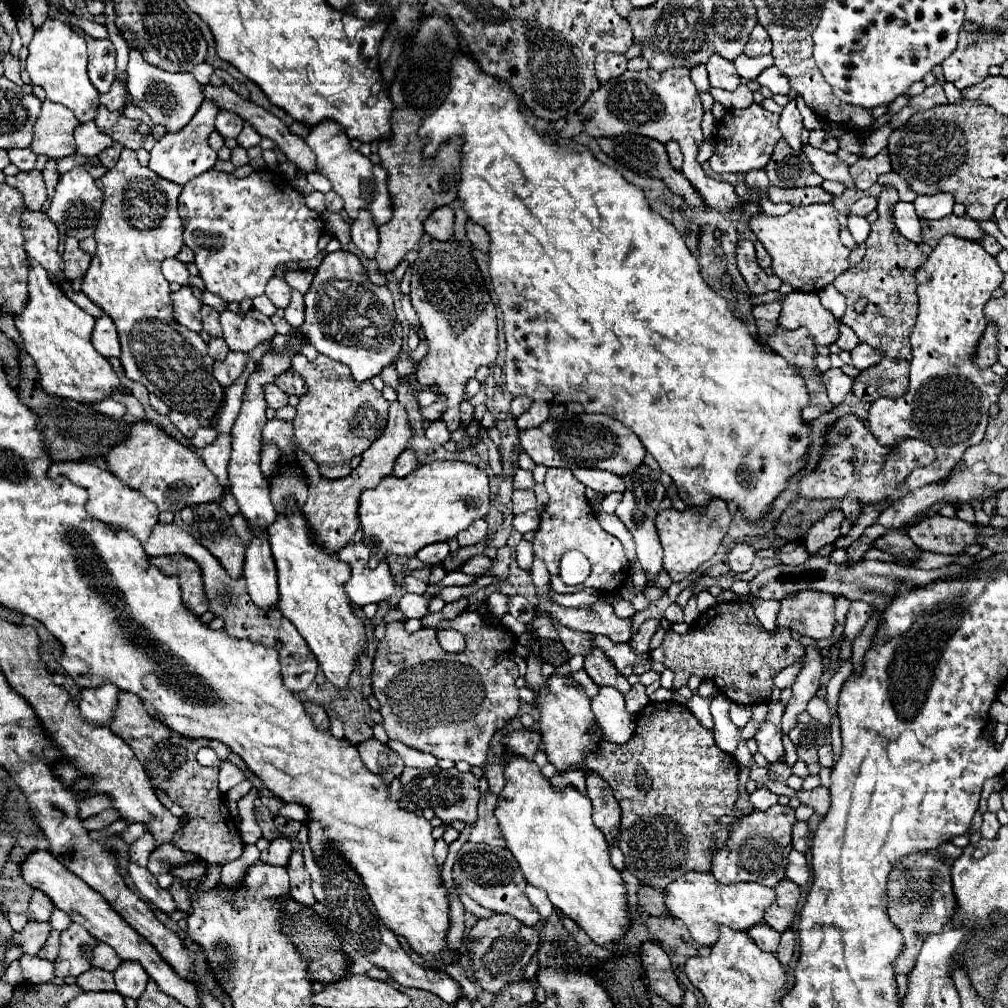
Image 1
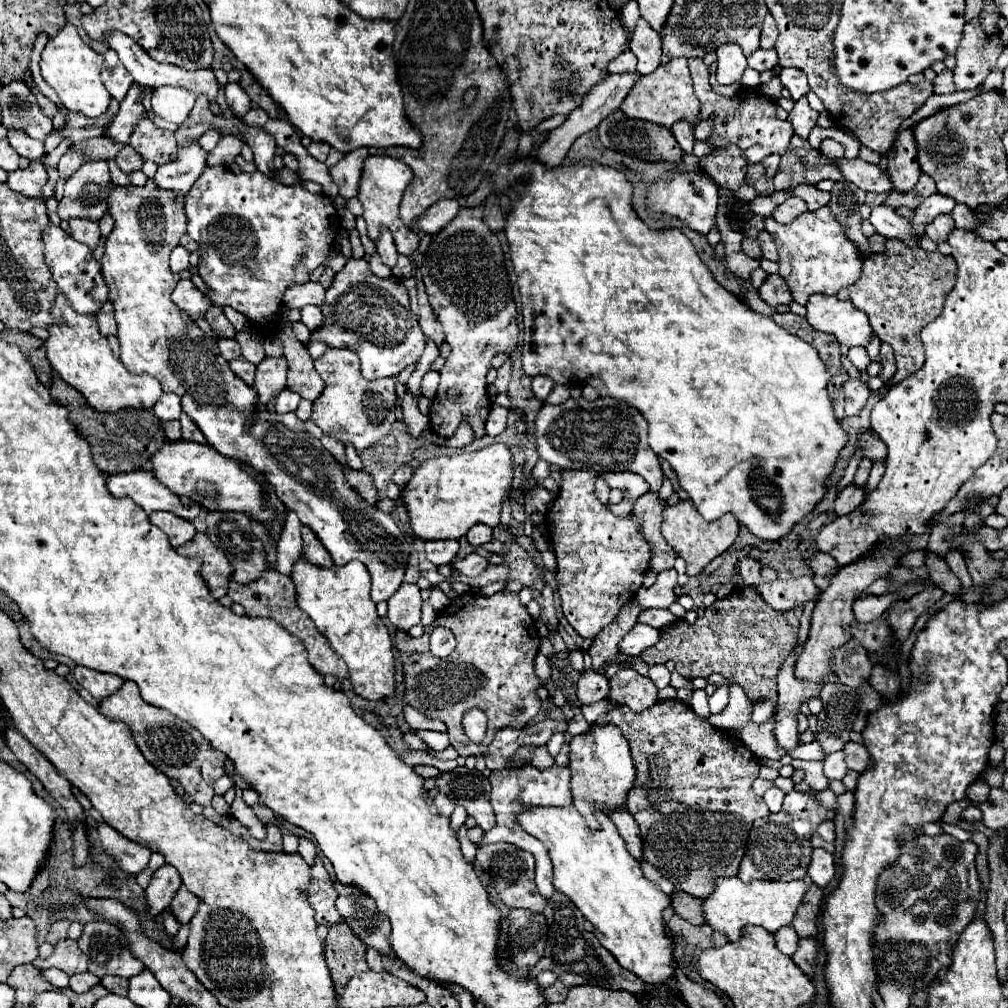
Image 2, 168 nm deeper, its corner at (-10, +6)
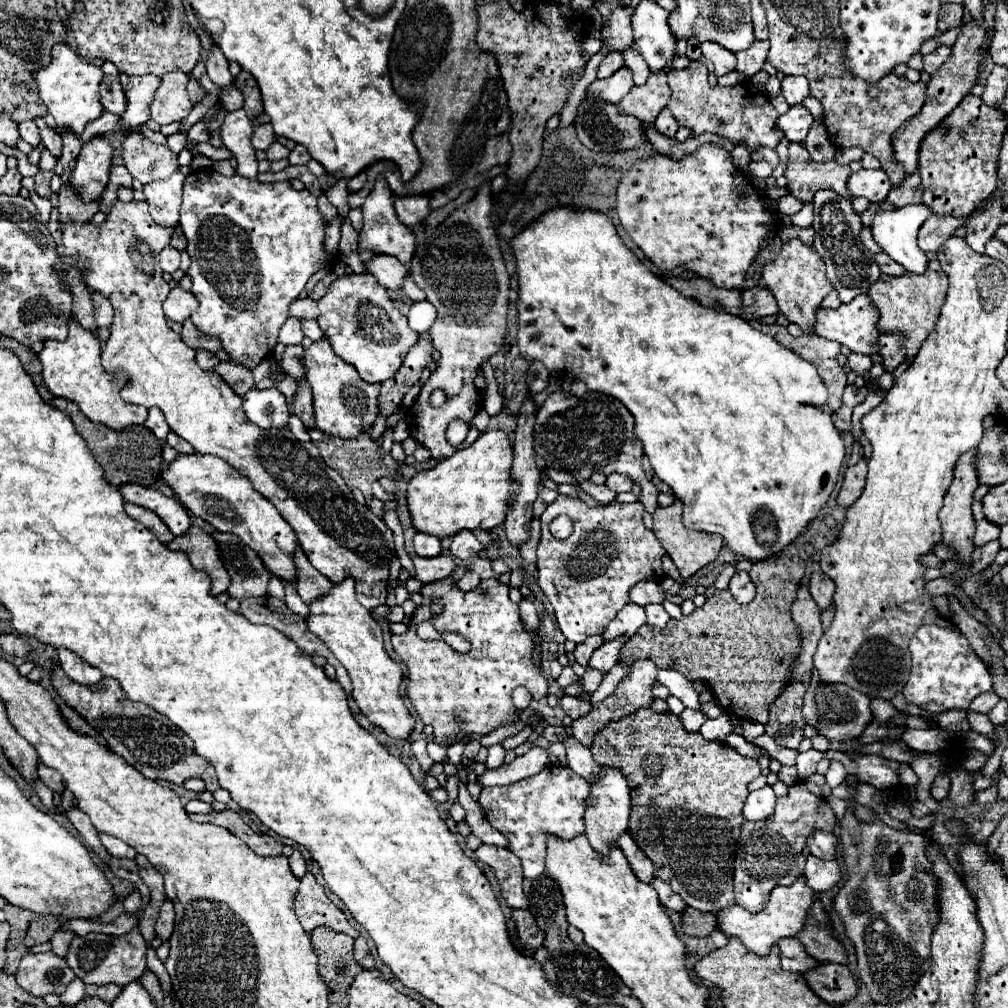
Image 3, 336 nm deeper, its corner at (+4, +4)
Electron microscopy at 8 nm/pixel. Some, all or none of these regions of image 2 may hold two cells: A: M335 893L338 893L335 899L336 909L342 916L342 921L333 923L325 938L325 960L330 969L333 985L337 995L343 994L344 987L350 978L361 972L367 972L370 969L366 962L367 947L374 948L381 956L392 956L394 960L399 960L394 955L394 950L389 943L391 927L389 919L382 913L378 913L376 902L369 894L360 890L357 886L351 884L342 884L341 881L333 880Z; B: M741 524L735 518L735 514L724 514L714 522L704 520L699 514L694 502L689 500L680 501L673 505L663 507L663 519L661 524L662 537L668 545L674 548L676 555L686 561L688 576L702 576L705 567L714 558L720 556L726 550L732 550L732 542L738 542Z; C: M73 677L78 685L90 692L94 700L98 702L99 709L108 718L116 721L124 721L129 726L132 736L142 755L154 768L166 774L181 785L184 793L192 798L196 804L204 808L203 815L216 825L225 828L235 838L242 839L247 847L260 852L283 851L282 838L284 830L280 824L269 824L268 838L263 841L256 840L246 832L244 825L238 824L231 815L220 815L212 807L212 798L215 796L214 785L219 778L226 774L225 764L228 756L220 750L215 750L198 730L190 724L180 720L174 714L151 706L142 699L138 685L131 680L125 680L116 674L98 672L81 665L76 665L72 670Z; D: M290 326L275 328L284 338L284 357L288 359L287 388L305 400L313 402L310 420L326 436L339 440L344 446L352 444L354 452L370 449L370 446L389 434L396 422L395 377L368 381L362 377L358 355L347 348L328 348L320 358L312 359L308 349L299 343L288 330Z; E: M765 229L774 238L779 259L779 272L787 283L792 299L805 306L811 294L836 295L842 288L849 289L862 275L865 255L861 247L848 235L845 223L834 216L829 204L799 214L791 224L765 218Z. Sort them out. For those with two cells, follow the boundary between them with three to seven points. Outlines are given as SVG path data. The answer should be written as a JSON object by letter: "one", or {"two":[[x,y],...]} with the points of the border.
{"A":{"two":[[342,921],[354,933],[367,946]]},"B":"one","C":{"two":[[124,681],[113,694],[106,697],[100,704]]},"D":{"two":[[313,360],[313,367],[324,384],[321,394],[313,402]]},"E":"one"}

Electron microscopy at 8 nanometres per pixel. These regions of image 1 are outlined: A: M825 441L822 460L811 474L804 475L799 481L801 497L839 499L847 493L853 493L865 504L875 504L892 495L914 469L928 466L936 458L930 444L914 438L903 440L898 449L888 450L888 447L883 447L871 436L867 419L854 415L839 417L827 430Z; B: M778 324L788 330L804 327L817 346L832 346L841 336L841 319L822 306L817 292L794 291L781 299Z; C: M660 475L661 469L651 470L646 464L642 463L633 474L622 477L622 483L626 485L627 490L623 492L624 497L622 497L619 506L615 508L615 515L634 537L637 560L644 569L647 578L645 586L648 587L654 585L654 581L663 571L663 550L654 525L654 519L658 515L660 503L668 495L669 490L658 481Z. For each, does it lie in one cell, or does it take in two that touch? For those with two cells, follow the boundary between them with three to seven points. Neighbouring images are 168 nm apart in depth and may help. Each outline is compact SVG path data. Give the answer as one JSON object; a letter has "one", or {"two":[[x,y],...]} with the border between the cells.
{"A":"one","B":"one","C":"one"}

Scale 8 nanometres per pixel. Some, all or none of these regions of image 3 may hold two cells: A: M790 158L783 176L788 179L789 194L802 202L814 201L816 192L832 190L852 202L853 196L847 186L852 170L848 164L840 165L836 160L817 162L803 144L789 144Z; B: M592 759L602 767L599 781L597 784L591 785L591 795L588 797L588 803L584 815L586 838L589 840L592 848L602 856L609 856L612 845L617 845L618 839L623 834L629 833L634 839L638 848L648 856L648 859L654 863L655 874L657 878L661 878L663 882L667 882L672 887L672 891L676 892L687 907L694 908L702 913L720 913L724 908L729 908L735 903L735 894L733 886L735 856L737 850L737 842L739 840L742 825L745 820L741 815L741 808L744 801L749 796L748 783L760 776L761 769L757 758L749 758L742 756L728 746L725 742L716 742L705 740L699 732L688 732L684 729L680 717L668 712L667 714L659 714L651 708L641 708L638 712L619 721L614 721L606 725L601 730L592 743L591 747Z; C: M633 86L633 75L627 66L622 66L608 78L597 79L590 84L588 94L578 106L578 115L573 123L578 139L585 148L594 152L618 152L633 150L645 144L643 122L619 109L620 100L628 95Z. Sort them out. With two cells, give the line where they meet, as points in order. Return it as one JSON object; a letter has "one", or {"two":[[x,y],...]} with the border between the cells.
{"A":"one","B":{"two":[[602,767],[615,767],[625,777],[630,791],[631,803],[628,819],[629,832]]},"C":{"two":[[588,94],[603,99],[618,105]]}}

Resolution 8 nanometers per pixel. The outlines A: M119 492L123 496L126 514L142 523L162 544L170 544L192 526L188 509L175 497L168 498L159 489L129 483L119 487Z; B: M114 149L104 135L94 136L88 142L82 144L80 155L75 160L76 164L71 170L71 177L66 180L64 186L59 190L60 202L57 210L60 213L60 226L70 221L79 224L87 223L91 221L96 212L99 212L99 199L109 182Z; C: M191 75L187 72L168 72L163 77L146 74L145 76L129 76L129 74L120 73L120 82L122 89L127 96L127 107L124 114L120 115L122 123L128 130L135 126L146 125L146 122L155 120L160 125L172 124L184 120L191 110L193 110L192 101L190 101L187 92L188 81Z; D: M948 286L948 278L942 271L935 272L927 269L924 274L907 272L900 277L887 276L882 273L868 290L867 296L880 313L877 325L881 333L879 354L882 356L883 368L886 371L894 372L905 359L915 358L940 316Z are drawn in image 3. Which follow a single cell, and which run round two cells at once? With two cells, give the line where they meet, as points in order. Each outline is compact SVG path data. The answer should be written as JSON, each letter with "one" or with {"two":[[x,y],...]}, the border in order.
{"A":{"two":[[123,501],[129,501],[151,509],[175,536]]},"B":{"two":[[71,177],[71,185],[83,200],[98,200]]},"C":{"two":[[162,77],[149,107],[151,117]]},"D":{"two":[[881,333],[895,332],[899,334],[904,339],[906,358]]}}

